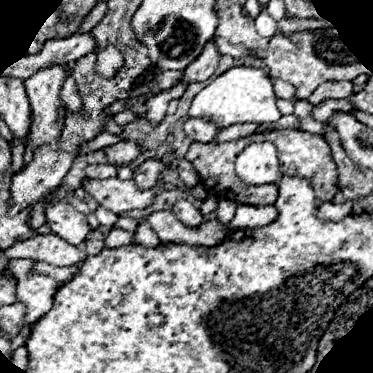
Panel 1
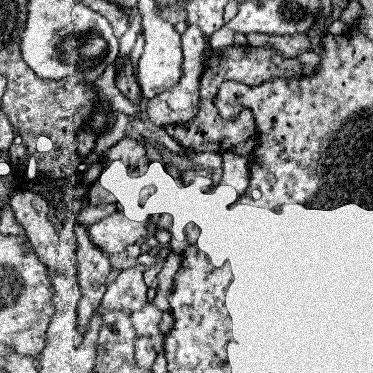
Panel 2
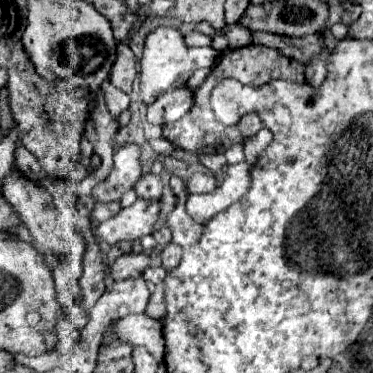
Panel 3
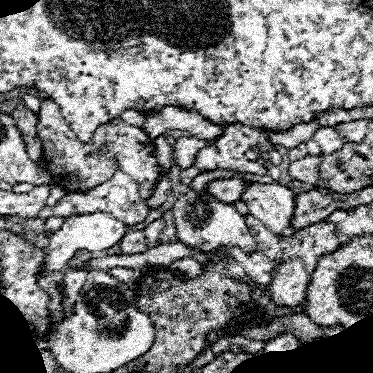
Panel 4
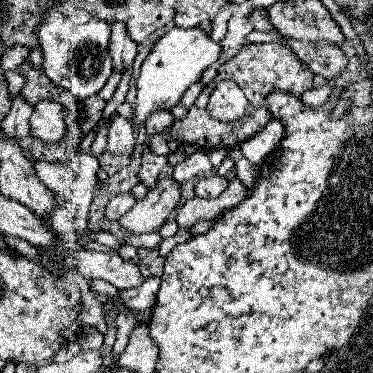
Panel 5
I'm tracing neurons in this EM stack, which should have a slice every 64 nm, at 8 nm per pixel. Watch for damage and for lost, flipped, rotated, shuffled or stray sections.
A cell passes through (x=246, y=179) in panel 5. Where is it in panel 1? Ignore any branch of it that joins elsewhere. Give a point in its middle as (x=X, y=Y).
(x=226, y=211)

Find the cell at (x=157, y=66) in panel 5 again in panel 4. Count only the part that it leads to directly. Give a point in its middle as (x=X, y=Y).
(x=94, y=231)

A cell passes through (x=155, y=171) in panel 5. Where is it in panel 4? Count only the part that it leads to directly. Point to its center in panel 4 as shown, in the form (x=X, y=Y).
(x=230, y=190)

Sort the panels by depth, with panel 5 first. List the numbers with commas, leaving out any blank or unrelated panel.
5, 1, 3, 2, 4

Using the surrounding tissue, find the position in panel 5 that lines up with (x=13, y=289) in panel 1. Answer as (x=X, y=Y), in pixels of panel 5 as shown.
(x=122, y=355)

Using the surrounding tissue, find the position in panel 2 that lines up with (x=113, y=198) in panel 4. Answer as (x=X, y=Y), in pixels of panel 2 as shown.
(x=180, y=93)

